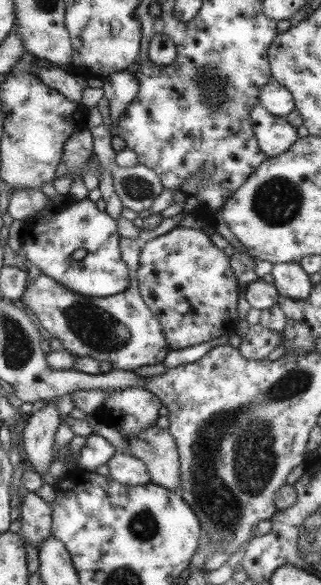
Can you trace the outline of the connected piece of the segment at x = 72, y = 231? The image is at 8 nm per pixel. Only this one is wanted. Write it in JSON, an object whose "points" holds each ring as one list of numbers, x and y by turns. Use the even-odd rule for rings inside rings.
{"points":[[87,198,79,201,67,200,52,220,43,224,30,221,20,235,21,255,29,259,41,274,45,274,58,284,64,285,71,292,79,296,107,297,121,293,127,289,129,283,128,269,121,259,115,220,104,211,99,211,95,202],[83,249,85,255,81,259,73,259,73,251]]}

